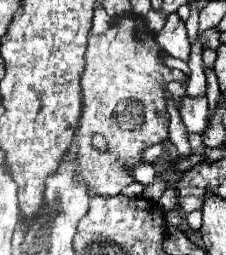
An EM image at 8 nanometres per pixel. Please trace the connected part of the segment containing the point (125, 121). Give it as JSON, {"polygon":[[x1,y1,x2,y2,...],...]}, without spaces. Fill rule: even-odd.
{"polygon":[[127,18,113,24,103,36,89,36,87,46,87,64,81,78,83,88,83,114,79,122,79,134,77,134,77,158,79,158,79,178,89,186,93,194,99,196,115,196,125,186,133,182,133,178,127,174,125,164,139,164,141,154,145,148,165,142,167,140,167,126,169,126,169,114,167,114,167,100,163,98,163,88,169,80,183,80,183,72,175,72,167,68,161,60,163,52,159,44,155,42,153,34,145,32,143,28,131,28,127,26],[93,134,101,134,109,140,107,152,97,152,91,146]]}

